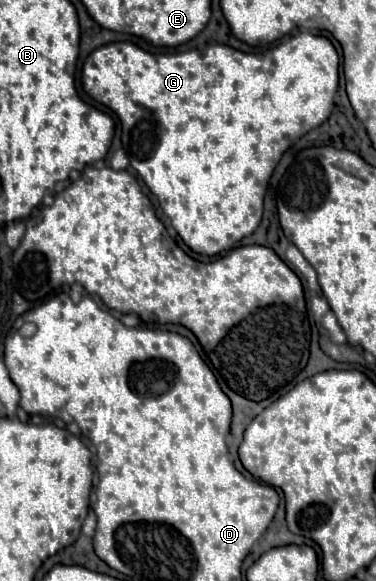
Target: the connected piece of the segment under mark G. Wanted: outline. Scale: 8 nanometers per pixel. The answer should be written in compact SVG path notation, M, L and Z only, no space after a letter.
M300 30L287 42L275 46L269 50L269 54L247 54L239 52L225 44L209 44L205 50L187 50L187 52L175 52L175 54L153 54L143 48L139 48L133 42L111 42L107 46L101 46L93 50L85 64L83 64L83 88L87 94L91 94L97 102L103 102L109 106L121 120L123 128L123 148L129 152L131 166L137 170L137 174L143 178L143 182L149 186L149 190L157 196L161 202L165 214L171 218L173 228L183 238L183 242L203 256L215 256L223 250L233 248L241 238L249 236L261 222L263 214L263 196L267 190L267 182L281 160L283 152L305 132L311 128L317 128L323 124L331 110L333 110L333 96L339 88L339 54L337 48L331 44L325 36L315 36L311 32Z

